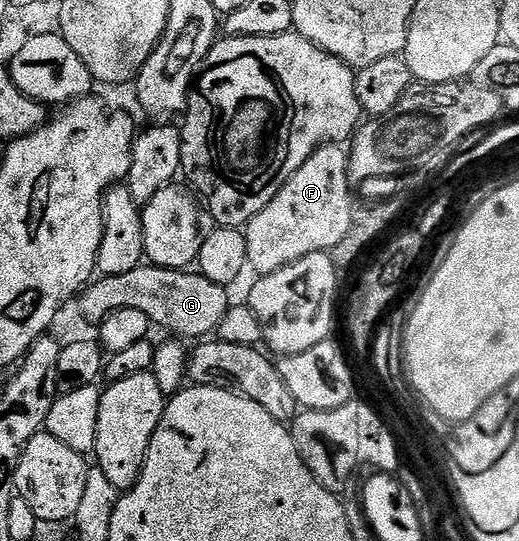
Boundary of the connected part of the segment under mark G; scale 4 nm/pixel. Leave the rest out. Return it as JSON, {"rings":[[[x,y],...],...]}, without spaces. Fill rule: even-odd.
{"rings":[[[142,264],[128,274],[105,276],[80,293],[79,304],[89,323],[100,325],[105,317],[121,309],[141,310],[152,325],[163,327],[179,336],[197,340],[214,333],[231,307],[228,289],[189,270]]]}

